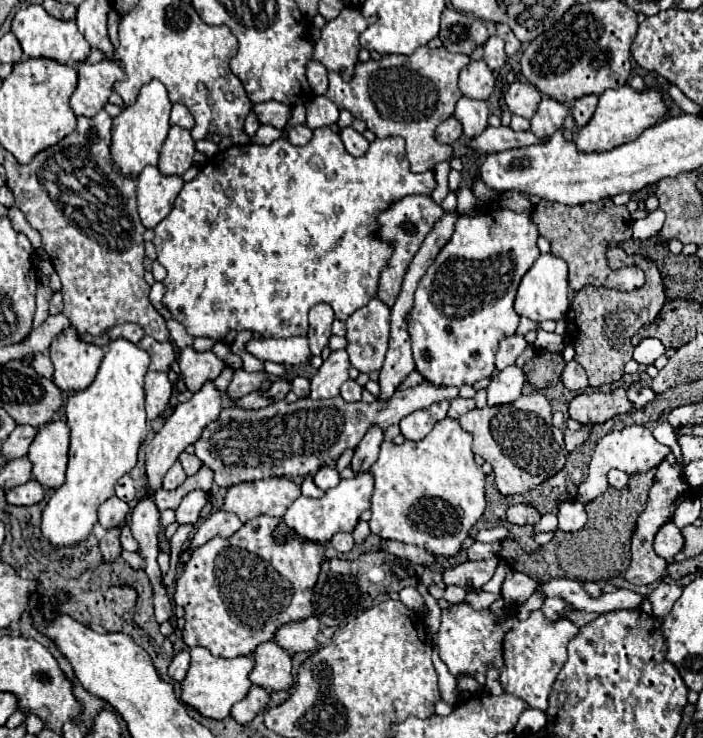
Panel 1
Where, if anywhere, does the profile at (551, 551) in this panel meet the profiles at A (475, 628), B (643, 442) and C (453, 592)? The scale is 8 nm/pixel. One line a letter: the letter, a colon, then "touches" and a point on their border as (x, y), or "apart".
A: apart
B: touches (597, 496)
C: apart

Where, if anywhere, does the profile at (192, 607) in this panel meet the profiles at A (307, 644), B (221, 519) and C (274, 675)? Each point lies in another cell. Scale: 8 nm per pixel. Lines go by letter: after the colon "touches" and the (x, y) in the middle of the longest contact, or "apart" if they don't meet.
A: touches (290, 622)
B: touches (218, 536)
C: touches (260, 644)

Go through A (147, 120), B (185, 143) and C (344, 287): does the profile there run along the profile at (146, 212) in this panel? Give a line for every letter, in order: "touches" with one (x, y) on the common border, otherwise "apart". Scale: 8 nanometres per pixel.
A: touches (147, 166)
B: touches (167, 174)
C: touches (172, 207)

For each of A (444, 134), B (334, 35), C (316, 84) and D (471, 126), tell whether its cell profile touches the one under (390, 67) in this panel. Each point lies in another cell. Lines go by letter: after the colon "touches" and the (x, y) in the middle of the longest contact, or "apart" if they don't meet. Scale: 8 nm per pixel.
A: touches (436, 129)
B: touches (342, 75)
C: touches (327, 83)
D: touches (456, 103)

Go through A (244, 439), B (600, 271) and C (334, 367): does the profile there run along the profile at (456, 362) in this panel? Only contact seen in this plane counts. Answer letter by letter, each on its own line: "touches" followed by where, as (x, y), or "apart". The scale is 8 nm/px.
A: touches (441, 384)
B: touches (536, 224)
C: apart

